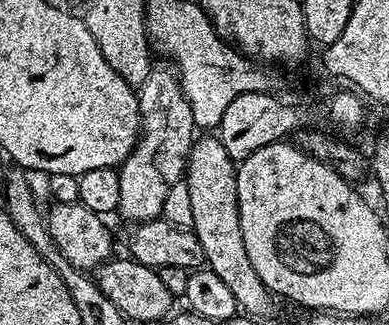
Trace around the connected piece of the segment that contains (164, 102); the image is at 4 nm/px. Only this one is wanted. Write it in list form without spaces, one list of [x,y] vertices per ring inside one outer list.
[[[153,67],[145,80],[138,82],[139,142],[118,166],[121,179],[121,203],[118,216],[130,223],[154,221],[162,218],[165,201],[173,186],[184,180],[187,172],[187,156],[197,137],[197,126],[189,99],[183,94],[179,74],[174,68]]]

